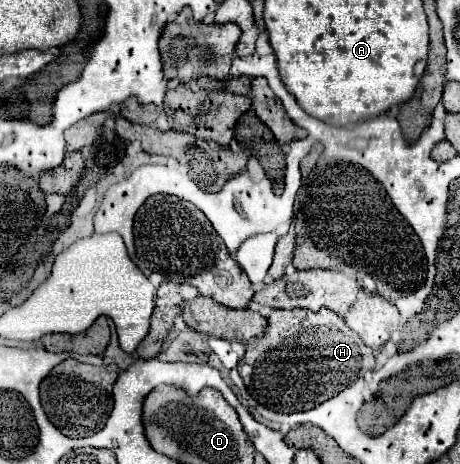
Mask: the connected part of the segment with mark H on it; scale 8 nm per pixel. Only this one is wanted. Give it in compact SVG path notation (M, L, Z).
M276 308L268 318L268 328L262 338L256 338L246 346L246 354L238 364L238 372L246 384L248 394L276 412L302 412L314 408L316 404L324 404L324 400L332 400L332 396L340 396L344 388L350 388L366 374L366 344L358 334L354 334L346 320L328 308L318 312L292 308L280 310Z

